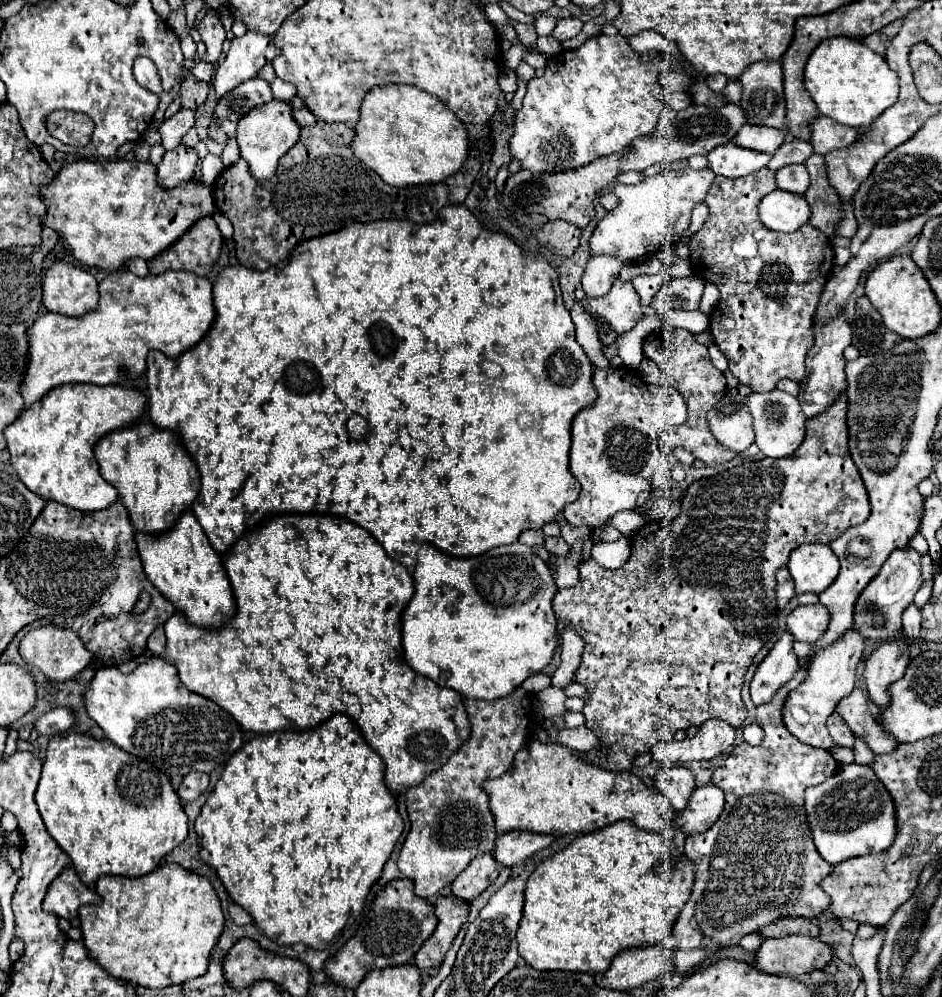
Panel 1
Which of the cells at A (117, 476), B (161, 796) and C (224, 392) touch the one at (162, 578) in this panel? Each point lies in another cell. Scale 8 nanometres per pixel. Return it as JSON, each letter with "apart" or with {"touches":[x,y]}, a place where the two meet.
{"A":{"touches":[163,533]},"B":"apart","C":{"touches":[205,533]}}

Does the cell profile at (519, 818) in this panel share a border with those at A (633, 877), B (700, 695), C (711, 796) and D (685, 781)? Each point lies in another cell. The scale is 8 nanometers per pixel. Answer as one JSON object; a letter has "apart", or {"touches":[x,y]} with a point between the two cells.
{"A":{"touches":[627,820]},"B":{"touches":[600,766]},"C":{"touches":[671,821]},"D":{"touches":[665,798]}}

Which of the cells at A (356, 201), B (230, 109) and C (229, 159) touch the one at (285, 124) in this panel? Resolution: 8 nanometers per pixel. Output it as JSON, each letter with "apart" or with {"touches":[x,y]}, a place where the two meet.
{"A":{"touches":[277,163]},"B":{"touches":[253,108]},"C":{"touches":[238,146]}}

